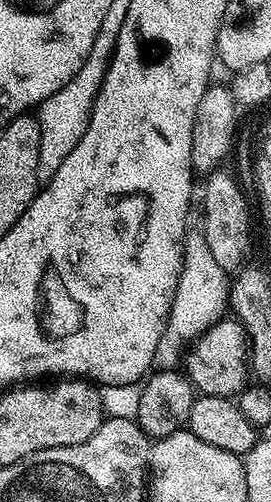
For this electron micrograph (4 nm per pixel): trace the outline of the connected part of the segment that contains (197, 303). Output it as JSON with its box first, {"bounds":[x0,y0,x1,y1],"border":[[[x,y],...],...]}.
{"bounds":[154,228,228,369],"border":[[[188,228],[183,242],[182,273],[178,279],[177,293],[174,294],[170,317],[167,319],[164,343],[157,347],[157,353],[154,355],[156,368],[161,369],[166,366],[165,355],[174,353],[175,342],[181,340],[182,337],[191,339],[206,332],[208,328],[228,314],[228,272],[221,265],[217,265],[216,258],[209,257],[209,255],[213,255],[213,249],[209,249],[206,235],[200,228]]]}

